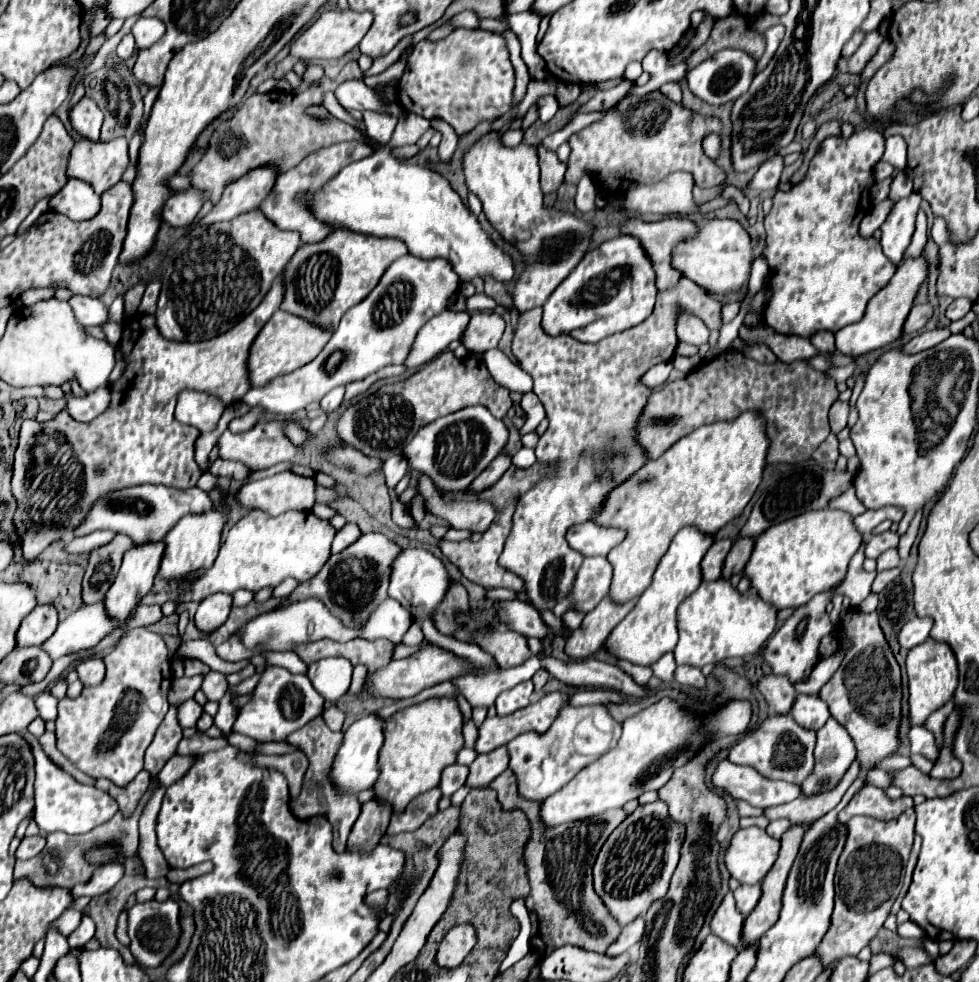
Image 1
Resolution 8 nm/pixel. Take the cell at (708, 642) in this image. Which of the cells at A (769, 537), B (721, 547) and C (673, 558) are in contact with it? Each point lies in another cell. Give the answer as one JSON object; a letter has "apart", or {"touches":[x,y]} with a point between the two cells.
{"A":{"touches":[763,598]},"B":{"touches":[713,580]},"C":{"touches":[676,614]}}

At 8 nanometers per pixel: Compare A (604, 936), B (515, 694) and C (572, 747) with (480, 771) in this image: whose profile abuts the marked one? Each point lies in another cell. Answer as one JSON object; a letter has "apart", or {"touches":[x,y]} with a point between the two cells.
{"A":{"touches":[497,776]},"B":"apart","C":{"touches":[508,754]}}

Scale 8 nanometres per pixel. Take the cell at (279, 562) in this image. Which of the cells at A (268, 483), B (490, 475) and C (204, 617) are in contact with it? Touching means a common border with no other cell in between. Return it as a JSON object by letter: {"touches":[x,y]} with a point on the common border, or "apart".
{"A":{"touches":[280,513]},"B":"apart","C":{"touches":[216,592]}}

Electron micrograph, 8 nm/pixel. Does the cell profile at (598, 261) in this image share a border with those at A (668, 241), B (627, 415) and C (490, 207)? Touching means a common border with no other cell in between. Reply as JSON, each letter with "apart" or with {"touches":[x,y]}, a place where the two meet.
{"A":{"touches":[645,255]},"B":{"touches":[600,339]},"C":{"touches":[564,279]}}

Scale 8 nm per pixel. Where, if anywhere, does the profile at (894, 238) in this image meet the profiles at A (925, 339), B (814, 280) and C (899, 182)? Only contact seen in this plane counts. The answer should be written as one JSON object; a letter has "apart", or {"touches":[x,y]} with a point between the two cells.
{"A":"apart","B":{"touches":[885,254]},"C":{"touches":[904,197]}}

